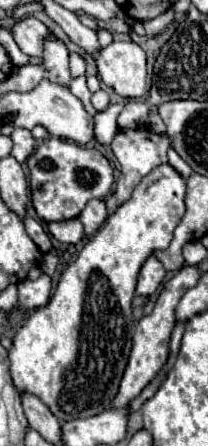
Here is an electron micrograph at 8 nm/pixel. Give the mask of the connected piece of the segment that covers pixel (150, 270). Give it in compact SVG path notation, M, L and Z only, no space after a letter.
M150 256L138 276L138 286L136 286L136 294L140 296L150 296L156 292L156 288L162 284L166 276L166 270L162 266L162 262L156 256Z

